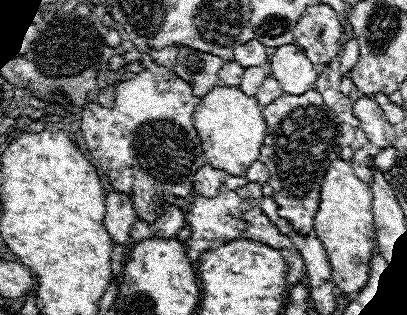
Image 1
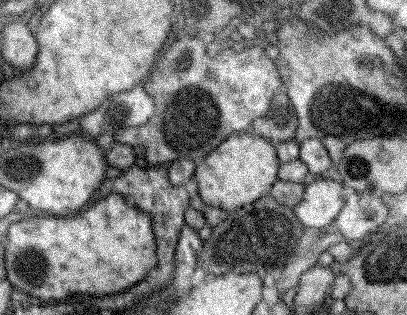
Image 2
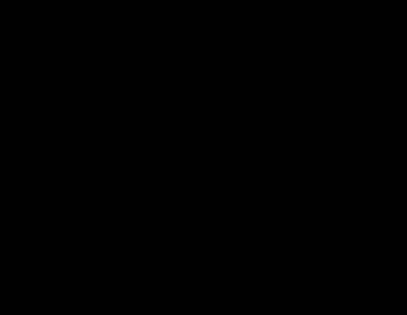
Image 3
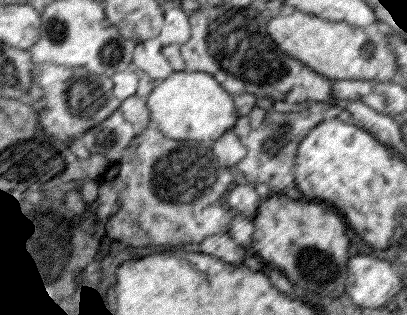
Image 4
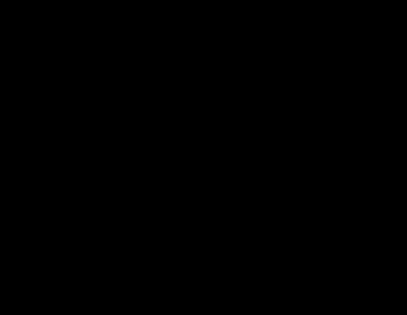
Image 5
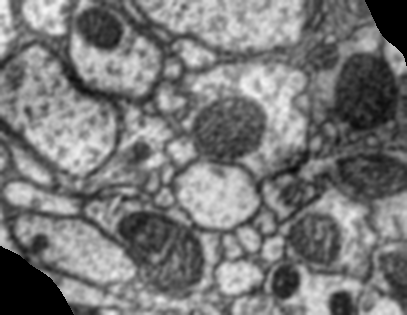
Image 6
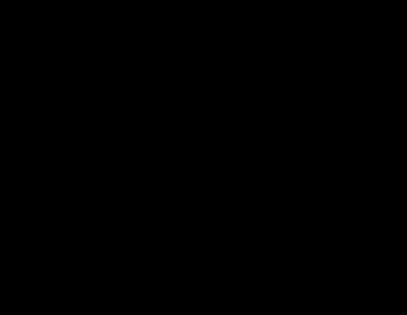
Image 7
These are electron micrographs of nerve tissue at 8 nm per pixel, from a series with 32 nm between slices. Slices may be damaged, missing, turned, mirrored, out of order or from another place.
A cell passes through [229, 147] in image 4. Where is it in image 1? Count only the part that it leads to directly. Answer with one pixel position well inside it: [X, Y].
[207, 180]

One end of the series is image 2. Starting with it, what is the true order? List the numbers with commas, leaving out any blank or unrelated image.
2, 1, 6, 4

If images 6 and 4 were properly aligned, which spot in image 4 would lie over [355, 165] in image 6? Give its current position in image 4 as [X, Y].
[48, 171]

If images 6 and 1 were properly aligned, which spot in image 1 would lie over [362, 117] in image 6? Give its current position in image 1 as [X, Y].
[91, 38]

